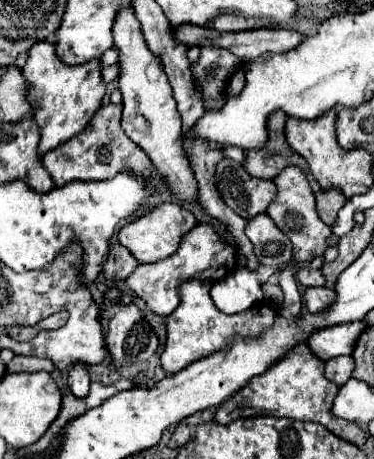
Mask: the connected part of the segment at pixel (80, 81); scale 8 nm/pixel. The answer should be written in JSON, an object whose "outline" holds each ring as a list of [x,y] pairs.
{"outline":[[[39,41],[31,47],[29,59],[23,67],[23,75],[31,85],[29,101],[35,105],[33,117],[41,127],[41,155],[55,149],[63,141],[75,137],[89,125],[95,111],[101,107],[103,95],[107,93],[107,85],[103,83],[101,71],[101,59],[91,59],[81,65],[65,65],[55,51],[55,43]]]}

